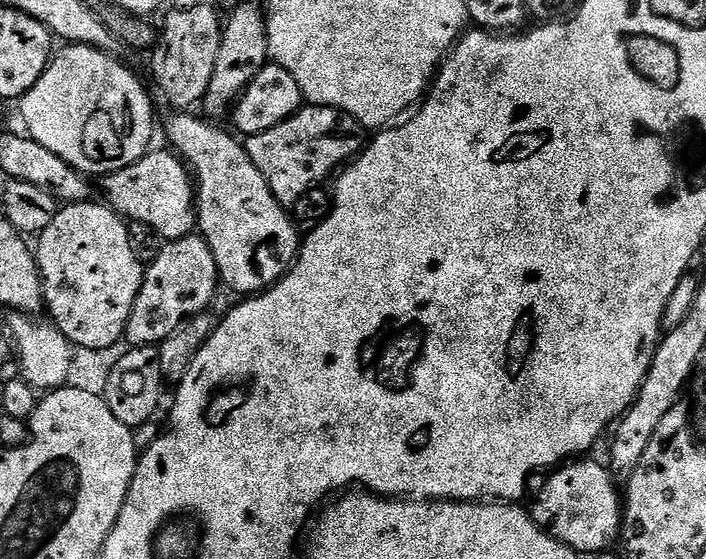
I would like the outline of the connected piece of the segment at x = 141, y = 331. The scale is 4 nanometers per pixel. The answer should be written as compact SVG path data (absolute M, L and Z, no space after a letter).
M193 234L183 236L180 240L170 240L163 245L164 249L157 254L144 269L144 281L138 290L138 298L134 302L134 310L130 310L128 325L124 331L124 339L133 348L151 348L159 345L160 341L168 339L182 322L193 320L213 307L212 299L216 296L216 287L221 287L220 271L214 262L214 254L203 236Z

